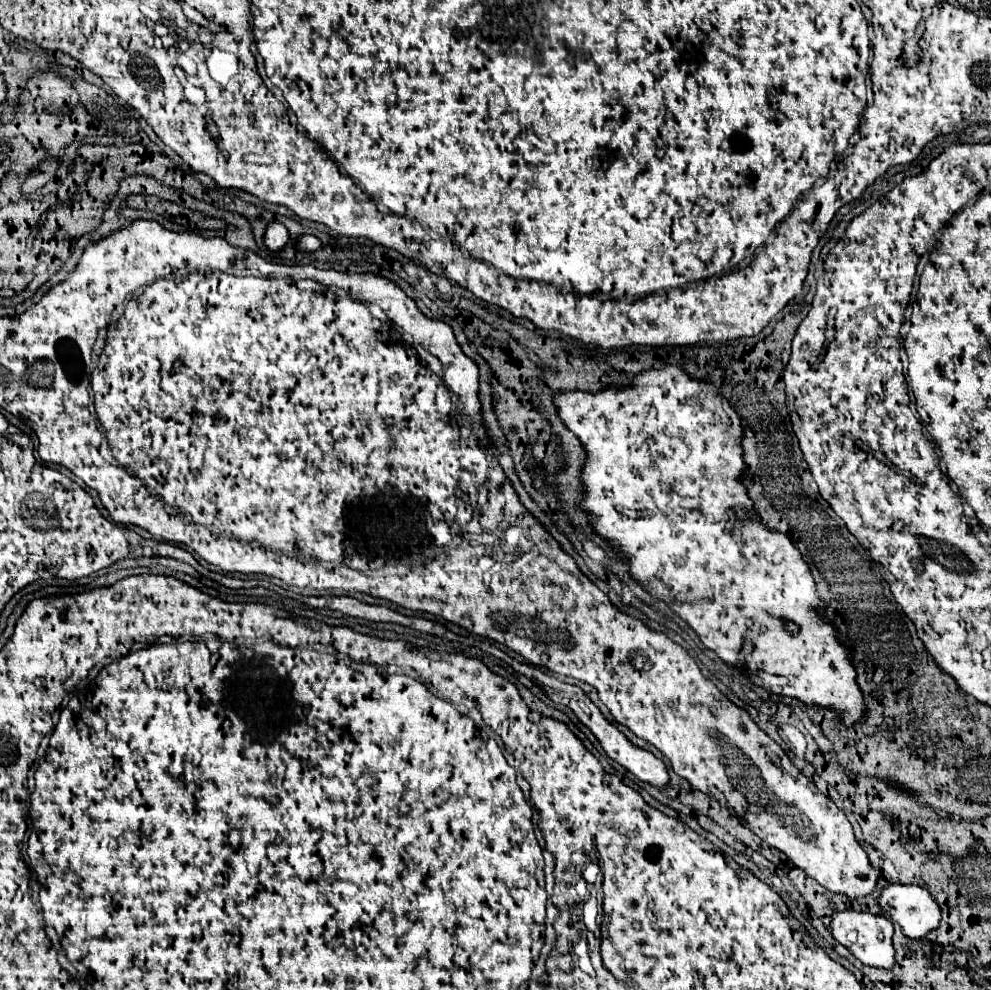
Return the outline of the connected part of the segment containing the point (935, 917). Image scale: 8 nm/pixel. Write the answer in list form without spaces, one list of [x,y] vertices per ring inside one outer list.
[[[887,885],[879,899],[879,909],[899,923],[907,937],[921,939],[941,921],[941,911],[927,889],[919,885]]]

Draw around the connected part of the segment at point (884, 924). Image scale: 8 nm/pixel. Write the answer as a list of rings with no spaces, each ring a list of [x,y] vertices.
[[[837,911],[831,915],[831,933],[833,937],[845,945],[863,965],[873,965],[873,967],[893,967],[895,951],[891,945],[891,935],[893,935],[893,923],[885,919],[883,915],[873,915],[873,913],[857,913],[857,911]]]

